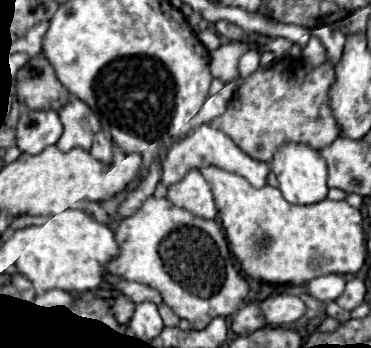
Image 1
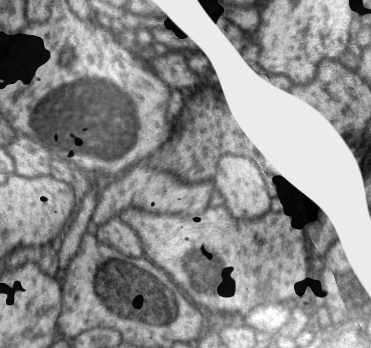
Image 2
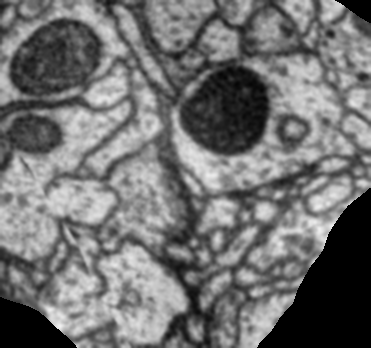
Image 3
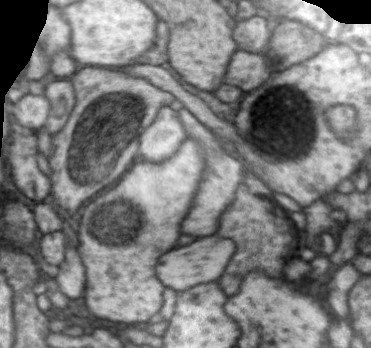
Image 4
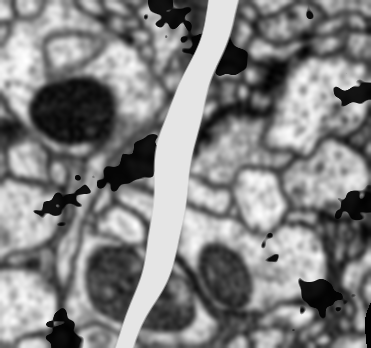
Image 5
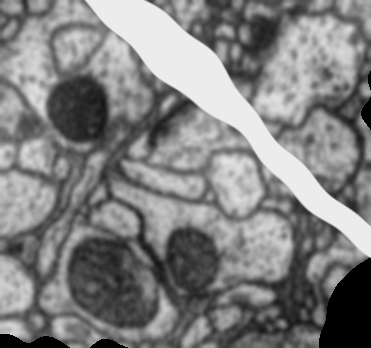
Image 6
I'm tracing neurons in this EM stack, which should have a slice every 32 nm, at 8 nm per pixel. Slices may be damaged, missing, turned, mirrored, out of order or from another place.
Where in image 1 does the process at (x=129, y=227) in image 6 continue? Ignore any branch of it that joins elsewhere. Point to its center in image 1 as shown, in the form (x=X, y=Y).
(x=194, y=194)

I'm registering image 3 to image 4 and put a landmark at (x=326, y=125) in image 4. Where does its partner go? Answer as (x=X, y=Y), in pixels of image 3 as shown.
(x=274, y=130)

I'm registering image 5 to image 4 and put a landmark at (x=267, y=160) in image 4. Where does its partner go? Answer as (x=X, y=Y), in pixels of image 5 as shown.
(x=120, y=129)

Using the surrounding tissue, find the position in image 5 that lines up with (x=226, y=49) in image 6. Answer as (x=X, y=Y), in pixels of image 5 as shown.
(x=232, y=89)

